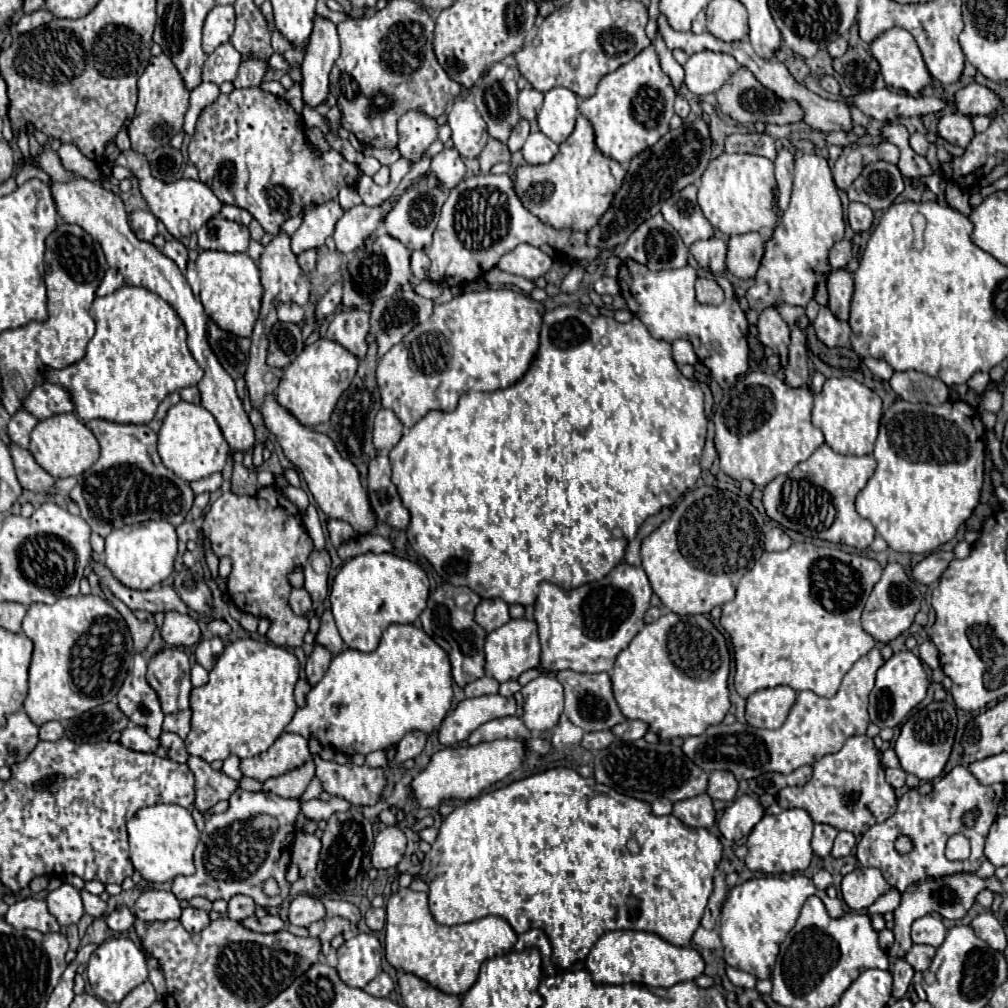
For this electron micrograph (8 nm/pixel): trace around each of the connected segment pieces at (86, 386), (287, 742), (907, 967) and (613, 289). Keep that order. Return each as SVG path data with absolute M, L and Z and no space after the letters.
M123 286L109 296L97 296L89 314L97 330L85 356L67 368L43 370L47 382L61 384L71 394L75 414L83 422L103 418L119 424L149 424L167 394L195 386L203 378L203 370L187 348L183 322L161 296Z
M283 734L269 746L269 750L241 760L241 772L243 776L265 782L267 778L281 776L303 766L309 758L311 752L307 748L307 740L301 734Z
M895 960L893 966L889 968L891 974L893 974L893 990L891 990L891 996L893 998L903 998L909 984L911 984L911 978L913 978L913 968L907 960Z
M603 276L601 280L597 280L597 282L595 282L595 292L597 292L597 294L611 294L611 296L619 294L620 288L617 278Z

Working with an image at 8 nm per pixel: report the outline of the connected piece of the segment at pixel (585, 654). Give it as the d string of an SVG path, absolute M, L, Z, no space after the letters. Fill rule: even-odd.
M621 562L605 578L583 584L575 590L563 590L553 582L539 584L535 602L535 622L539 626L541 668L559 672L609 672L621 650L645 626L643 616L651 598L651 586L641 568Z

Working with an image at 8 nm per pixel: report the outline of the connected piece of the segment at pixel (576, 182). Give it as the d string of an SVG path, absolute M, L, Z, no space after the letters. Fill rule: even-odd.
M577 116L573 134L559 146L559 152L551 162L539 166L525 164L515 168L513 188L523 206L541 222L553 228L587 232L605 214L615 192L623 184L623 178L625 170L619 166L619 162L603 156L595 148L591 122L585 116Z

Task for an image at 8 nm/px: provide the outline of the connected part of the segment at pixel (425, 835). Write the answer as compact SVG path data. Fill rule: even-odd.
M435 812L433 817L435 820L434 825L432 827L428 827L428 828L422 830L419 833L420 839L428 842L429 844L434 843L434 841L437 837L438 829L442 823L442 818L441 818L439 812Z

